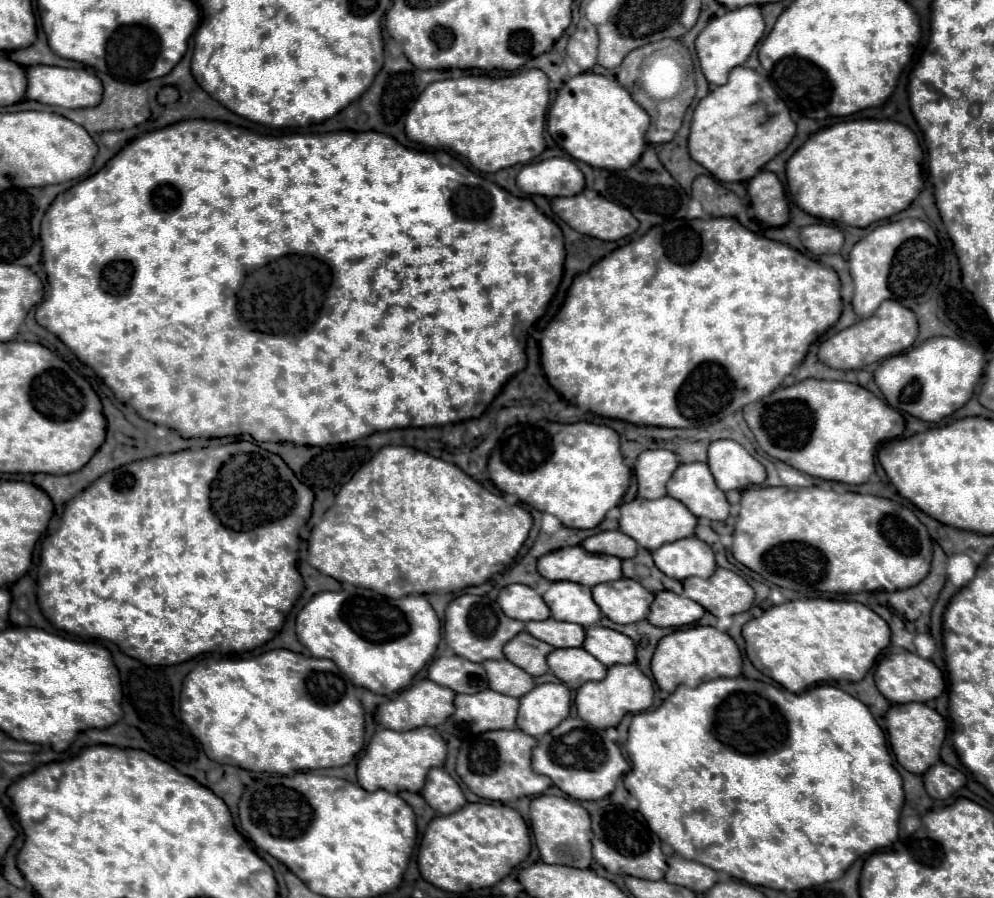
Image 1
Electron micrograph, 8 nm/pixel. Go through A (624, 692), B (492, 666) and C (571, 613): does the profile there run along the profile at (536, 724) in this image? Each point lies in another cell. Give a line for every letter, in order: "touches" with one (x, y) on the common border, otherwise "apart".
A: touches (572, 699)
B: touches (527, 691)
C: apart

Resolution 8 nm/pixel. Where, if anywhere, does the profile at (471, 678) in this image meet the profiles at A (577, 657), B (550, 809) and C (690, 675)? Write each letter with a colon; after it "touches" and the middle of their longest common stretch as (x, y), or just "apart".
A: apart
B: apart
C: apart

